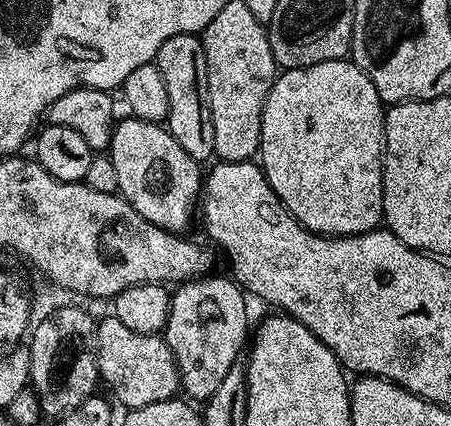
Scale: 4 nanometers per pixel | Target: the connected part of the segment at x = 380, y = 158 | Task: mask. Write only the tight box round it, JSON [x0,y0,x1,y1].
[258,58,385,235]

